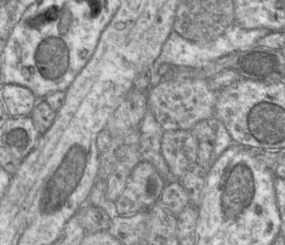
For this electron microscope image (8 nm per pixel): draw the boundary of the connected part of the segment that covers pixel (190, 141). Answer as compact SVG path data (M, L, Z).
M190 130L163 131L161 142L162 155L170 168L173 179L179 180L188 167L198 160L199 140Z

